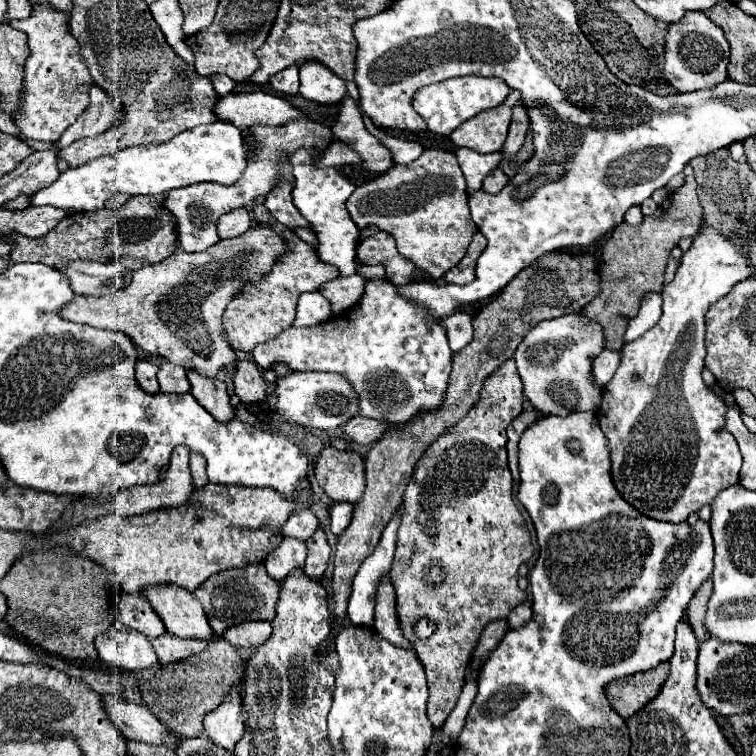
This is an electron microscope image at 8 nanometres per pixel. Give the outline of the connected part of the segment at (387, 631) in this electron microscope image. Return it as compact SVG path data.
M383 576L375 590L375 622L373 622L373 626L391 644L401 646L401 648L411 648L411 644L403 638L401 628L397 624L395 588L393 588L389 576Z

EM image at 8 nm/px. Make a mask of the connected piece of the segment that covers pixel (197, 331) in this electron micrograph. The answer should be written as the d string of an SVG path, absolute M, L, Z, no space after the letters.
M269 226L249 228L239 238L219 240L207 252L187 254L183 250L175 250L163 262L145 264L143 268L135 270L131 284L127 288L121 288L119 292L113 292L111 296L103 296L103 298L75 296L71 304L63 310L63 318L71 322L83 322L95 328L109 328L109 330L125 332L133 344L137 344L149 354L159 354L165 360L185 370L195 370L203 376L215 376L223 366L235 362L235 352L227 348L223 340L223 326L221 326L221 316L231 296L239 292L239 288L243 288L247 280L261 280L267 272L271 272L271 266L285 250L287 250L285 242Z

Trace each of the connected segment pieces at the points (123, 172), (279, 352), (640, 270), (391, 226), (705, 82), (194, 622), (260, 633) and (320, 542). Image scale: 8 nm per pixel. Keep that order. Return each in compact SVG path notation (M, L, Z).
M229 122L201 124L167 144L141 144L123 148L115 154L103 156L85 164L83 168L67 168L51 186L31 196L33 206L55 206L73 212L89 212L105 208L107 200L115 194L163 194L173 188L183 188L199 182L215 182L223 186L235 184L247 168L247 148L237 126Z
M369 278L365 282L365 288L363 288L363 296L359 298L359 302L355 306L351 306L345 314L339 314L335 318L329 318L317 326L309 326L309 328L297 328L297 326L289 326L287 330L283 330L279 336L275 336L273 340L267 340L263 344L257 344L255 350L251 352L253 354L253 360L257 362L259 368L265 370L264 378L267 382L275 384L277 376L273 370L275 364L285 364L287 368L291 370L317 370L317 372L337 372L341 374L351 386L353 390L357 392L357 396L361 398L359 402L359 416L367 416L367 418L373 418L373 420L383 420L389 428L405 428L411 420L419 418L423 412L433 412L437 410L443 400L445 400L445 392L447 392L447 386L449 386L449 372L451 372L451 348L447 344L447 336L445 336L445 326L439 324L439 320L433 318L433 314L423 306L423 304L417 304L415 300L409 300L409 298L403 298L399 294L399 288L387 280L387 278Z
M687 176L685 186L669 194L665 202L657 208L657 212L653 216L647 216L641 226L631 226L623 222L613 230L613 234L605 242L599 266L601 290L597 298L591 304L587 304L587 308L583 308L583 314L603 326L607 348L623 346L623 332L627 328L627 322L635 318L635 314L639 312L643 296L649 292L663 290L663 274L667 268L671 248L683 236L695 236L701 230L703 208L699 204L695 188L695 178Z
M427 148L411 164L393 164L385 174L357 186L347 200L347 210L359 230L375 224L379 230L389 232L397 242L397 250L437 280L459 264L477 232L477 224L471 220L467 204L469 196L465 192L465 176L455 154Z
M687 12L679 22L669 24L663 50L665 50L663 80L667 80L667 84L677 92L693 92L727 80L729 44L723 36L723 30L715 26L703 12Z
M145 586L143 590L169 634L195 640L213 638L213 630L207 622L203 606L191 592L175 586Z
M263 620L243 622L223 632L225 640L229 640L233 646L243 646L243 648L257 648L265 644L269 636L271 636L271 624Z
M319 530L313 536L313 540L307 542L307 550L309 550L309 554L307 554L307 564L305 564L305 574L311 576L311 578L313 576L315 578L323 576L325 570L327 570L329 558L333 554L333 550L329 548L329 544L325 540L325 532L323 530Z

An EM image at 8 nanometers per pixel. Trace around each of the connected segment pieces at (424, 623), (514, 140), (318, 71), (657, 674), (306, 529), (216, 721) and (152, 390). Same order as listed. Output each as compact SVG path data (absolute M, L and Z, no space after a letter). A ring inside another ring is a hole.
M419 618L415 624L413 624L413 632L415 632L415 638L419 640L425 640L429 638L433 632L435 632L437 624L429 618Z
M517 102L513 106L513 120L511 120L511 126L509 126L509 136L507 136L507 142L503 146L505 158L511 158L519 152L519 148L525 142L527 132L529 132L529 116L527 116L525 106L521 102Z
M307 62L299 68L301 96L319 104L337 104L345 94L347 86L341 78L329 72L319 62Z
M661 662L657 668L647 670L645 674L613 680L607 686L611 706L623 718L631 718L635 712L639 712L649 700L653 700L659 694L667 674L669 674L669 662Z
M303 510L289 516L289 520L281 528L281 534L285 538L297 538L301 542L307 542L317 530L319 530L317 516L311 510Z
M231 692L231 696L217 710L205 716L207 738L231 754L245 732L245 724L241 720L241 702L241 696L237 692Z
M139 360L135 366L135 378L137 384L149 392L149 394L157 394L159 392L159 382L157 382L157 366L147 362L147 360Z

